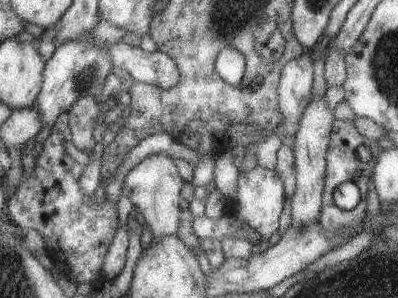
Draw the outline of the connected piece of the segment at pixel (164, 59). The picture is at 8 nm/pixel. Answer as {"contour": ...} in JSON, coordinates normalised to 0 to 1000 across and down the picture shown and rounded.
{"contour":[[[312,141],[289,144],[269,164],[284,225],[319,238],[339,275],[394,285],[417,302],[450,279],[450,238],[440,205],[417,178],[389,168],[367,174]]]}

